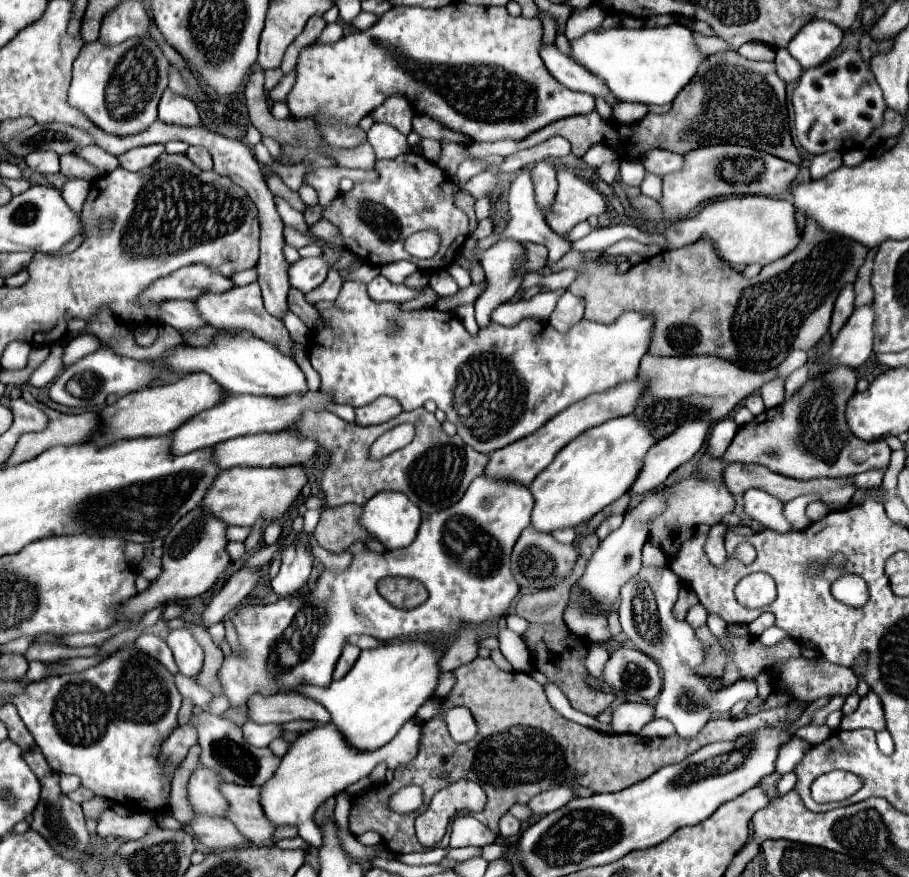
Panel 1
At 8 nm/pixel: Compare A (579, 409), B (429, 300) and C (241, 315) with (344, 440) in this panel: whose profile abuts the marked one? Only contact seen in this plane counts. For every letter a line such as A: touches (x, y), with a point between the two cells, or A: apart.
A: touches (485, 465)
B: apart
C: apart

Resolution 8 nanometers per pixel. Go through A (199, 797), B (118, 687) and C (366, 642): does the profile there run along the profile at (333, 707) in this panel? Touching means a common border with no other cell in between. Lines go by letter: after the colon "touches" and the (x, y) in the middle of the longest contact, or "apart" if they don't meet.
A: apart
B: apart
C: touches (373, 647)

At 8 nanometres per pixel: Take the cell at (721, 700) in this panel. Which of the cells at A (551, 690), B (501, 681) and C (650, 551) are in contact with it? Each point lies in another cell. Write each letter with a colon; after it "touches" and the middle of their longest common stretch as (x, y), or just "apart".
A: apart
B: touches (702, 728)
C: touches (654, 567)

